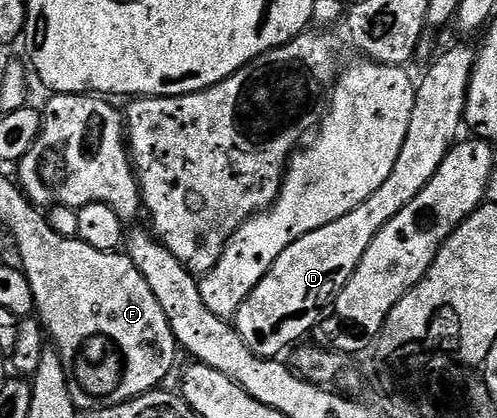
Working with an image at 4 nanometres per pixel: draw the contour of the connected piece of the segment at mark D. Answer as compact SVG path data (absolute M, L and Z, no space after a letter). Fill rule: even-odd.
M453 47L450 51L442 50L428 64L429 72L416 84L415 109L411 109L411 125L407 125L407 137L403 141L403 149L399 149L399 161L395 161L395 169L391 169L391 177L387 177L387 181L383 181L383 185L379 185L379 189L375 189L373 196L363 201L363 205L299 237L291 246L283 249L283 253L279 253L275 265L271 265L263 281L259 281L259 285L250 293L247 301L243 301L243 305L237 310L235 326L239 337L243 337L247 349L260 355L262 359L280 356L282 354L280 351L288 352L294 345L300 344L304 340L301 338L324 317L325 310L328 307L330 310L334 306L337 295L355 273L359 261L363 261L363 253L367 253L379 229L383 229L383 225L387 225L391 217L395 217L404 207L411 205L411 201L415 201L415 197L424 189L427 181L435 177L439 165L443 165L443 161L449 156L449 150L458 142L457 134L463 131L469 82L476 63L477 51L474 48Z

